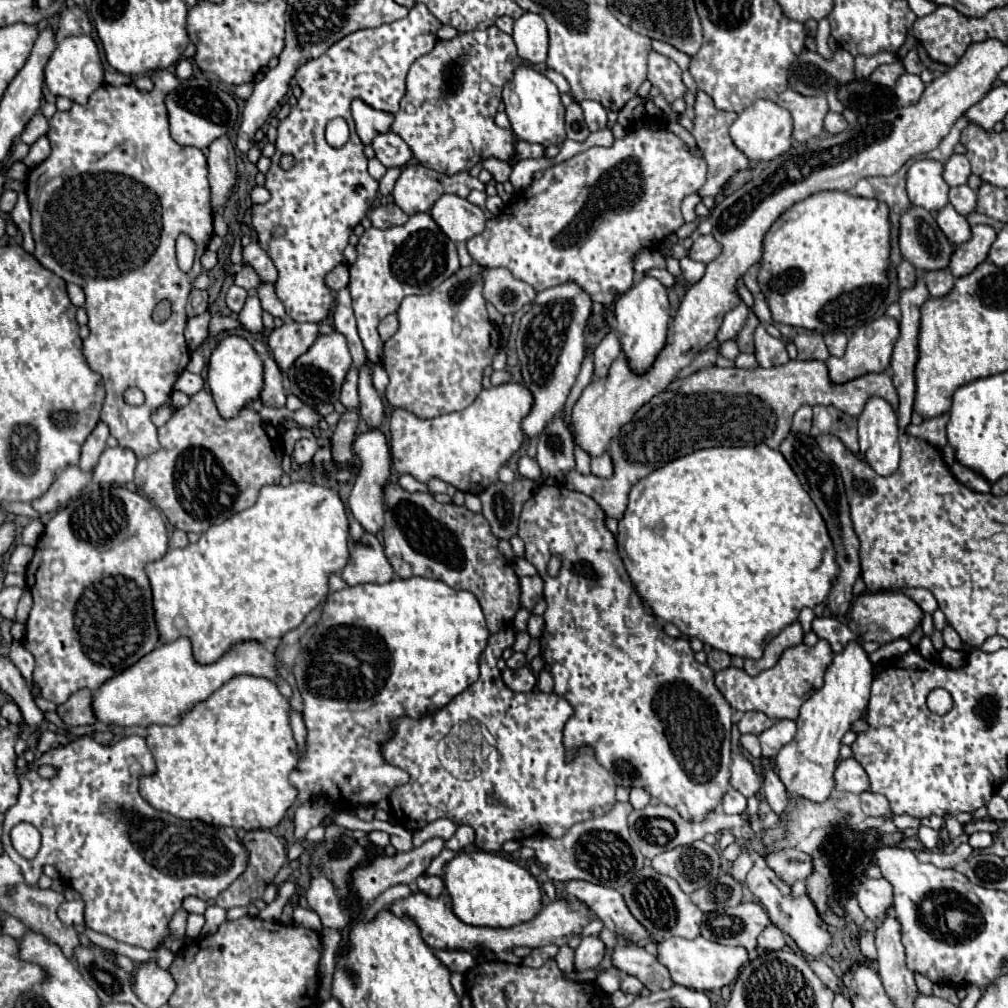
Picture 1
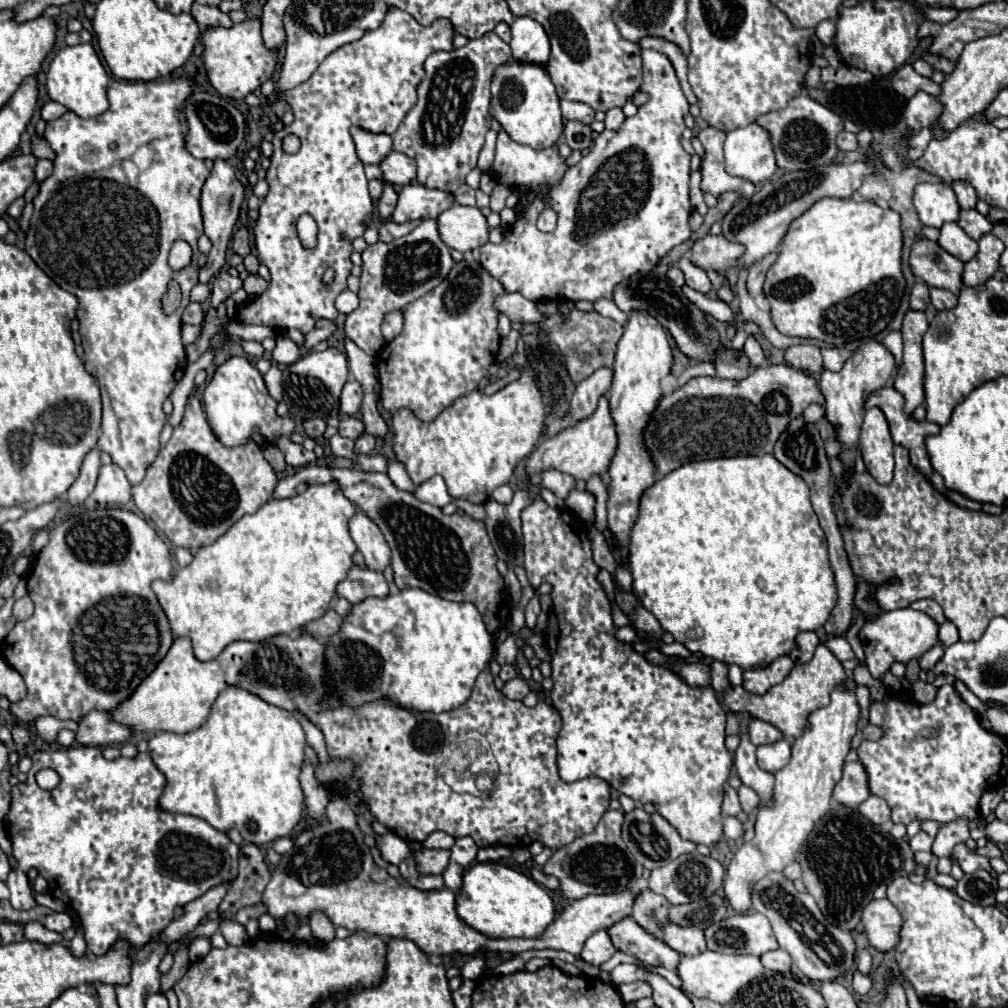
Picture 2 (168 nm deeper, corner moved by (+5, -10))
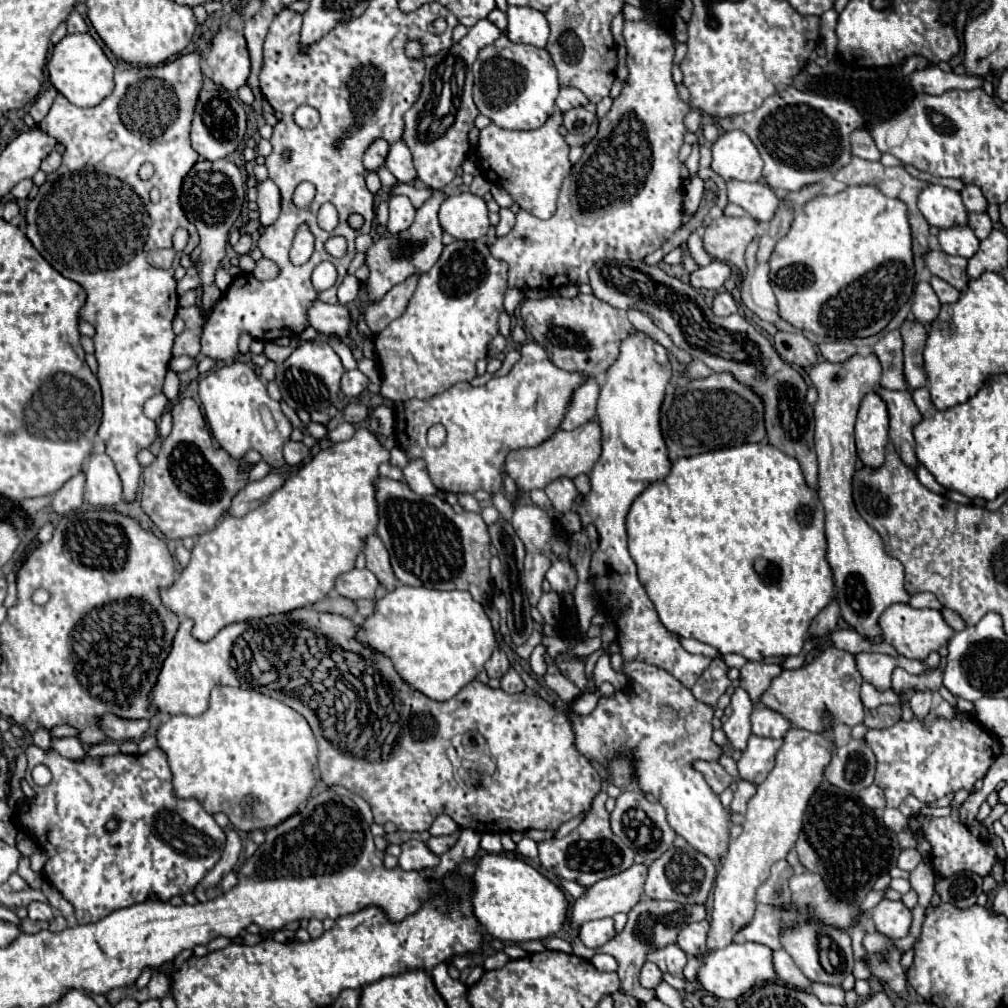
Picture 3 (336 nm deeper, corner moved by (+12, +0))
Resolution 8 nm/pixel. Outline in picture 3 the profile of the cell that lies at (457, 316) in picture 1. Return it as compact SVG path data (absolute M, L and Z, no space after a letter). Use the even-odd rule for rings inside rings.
M477 239L477 241L453 241L451 245L447 245L447 247L443 249L439 261L431 267L431 271L425 273L425 275L421 275L421 279L419 279L419 283L417 283L417 289L415 289L415 293L413 293L413 297L411 297L411 301L409 301L405 313L403 313L399 319L391 321L381 333L377 333L377 335L373 337L373 343L375 343L375 359L377 359L377 365L379 365L379 371L381 371L381 379L383 379L383 383L381 383L381 395L383 395L385 399L395 401L395 403L407 401L407 399L413 399L413 397L425 399L425 397L433 397L433 395L437 395L437 393L447 391L451 385L455 385L455 383L459 383L459 381L471 381L471 379L477 375L477 373L475 373L475 363L477 363L479 359L485 359L485 357L487 357L487 345L489 345L491 339L499 333L497 317L499 317L499 313L503 311L503 295L505 295L505 291L507 291L507 265L505 265L505 261L495 259L495 257L489 253L489 247L485 245L485 239Z

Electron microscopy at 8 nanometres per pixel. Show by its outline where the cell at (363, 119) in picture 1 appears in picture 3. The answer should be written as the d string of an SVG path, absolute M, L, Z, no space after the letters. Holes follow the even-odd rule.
M385 139L373 141L367 151L363 153L363 165L369 171L377 171L385 163L385 153L389 151L389 143Z

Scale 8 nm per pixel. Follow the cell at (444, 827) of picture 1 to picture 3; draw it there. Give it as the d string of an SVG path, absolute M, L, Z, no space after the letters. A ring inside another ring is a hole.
M439 815L435 821L433 821L433 825L431 825L431 829L429 829L429 833L435 837L435 835L451 835L451 833L455 833L457 831L457 825L455 825L455 821L451 819L451 817L447 817L447 815Z

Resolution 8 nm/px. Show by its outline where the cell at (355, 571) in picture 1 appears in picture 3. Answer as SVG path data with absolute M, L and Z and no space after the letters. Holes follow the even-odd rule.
M351 569L347 573L341 573L335 581L335 591L351 601L355 599L375 601L377 587L379 587L379 581L369 569Z

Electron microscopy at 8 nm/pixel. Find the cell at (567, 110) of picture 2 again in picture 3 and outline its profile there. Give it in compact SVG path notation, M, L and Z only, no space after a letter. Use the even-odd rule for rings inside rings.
M563 87L559 91L559 97L557 97L555 103L565 113L565 111L575 109L575 107L585 107L589 101L587 101L587 97L579 89L575 89L575 87Z

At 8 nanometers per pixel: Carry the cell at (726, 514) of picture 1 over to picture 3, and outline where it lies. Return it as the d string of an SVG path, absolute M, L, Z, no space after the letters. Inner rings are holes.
M745 443L739 447L707 451L693 457L679 457L665 479L651 483L631 505L627 515L627 537L629 553L637 565L637 575L645 587L649 599L653 601L661 623L677 633L679 637L693 637L707 645L713 645L719 653L739 653L749 661L763 661L777 655L797 655L803 647L803 639L809 631L813 617L833 599L833 573L827 563L827 543L825 543L825 517L823 505L817 499L817 491L809 489L799 463L781 453L769 443ZM757 613L761 613L761 637L757 637Z

